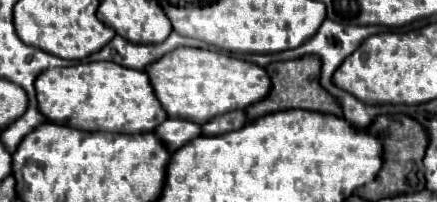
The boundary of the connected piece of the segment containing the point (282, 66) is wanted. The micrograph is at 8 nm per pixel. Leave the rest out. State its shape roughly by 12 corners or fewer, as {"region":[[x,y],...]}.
{"region":[[321,60],[273,62],[267,98],[247,120],[301,108],[341,116],[341,104],[321,86]]}

